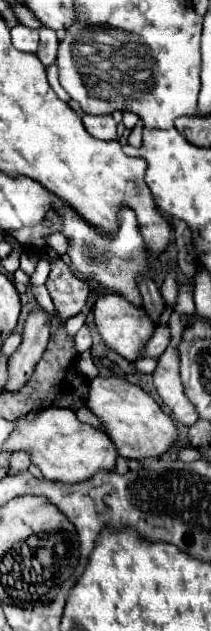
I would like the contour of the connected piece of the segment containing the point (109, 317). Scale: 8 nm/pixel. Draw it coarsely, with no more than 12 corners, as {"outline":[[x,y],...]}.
{"outline":[[120,295],[96,299],[102,341],[136,361],[154,323]]}

